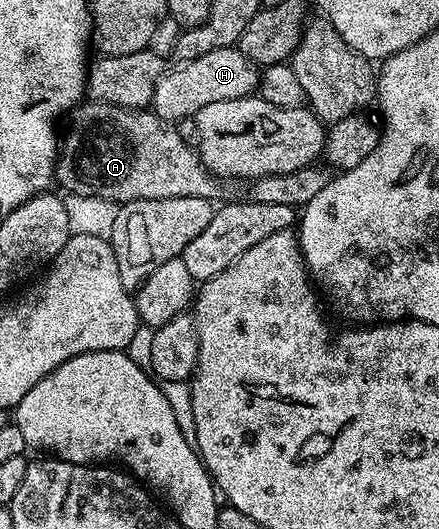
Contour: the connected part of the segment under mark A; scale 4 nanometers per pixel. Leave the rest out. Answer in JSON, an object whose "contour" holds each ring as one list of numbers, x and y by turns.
{"contour":[[97,99,89,103,91,105,83,104,69,114,70,126,60,137,54,175,57,184,62,184,67,194,103,197,119,203,140,199,203,197,212,203,229,203,245,198,256,203,304,207,316,199,318,192,332,179,331,174,312,164,284,175,255,177,245,189,241,180,223,179,209,173,197,148,180,139,177,124,146,109,125,109]]}

